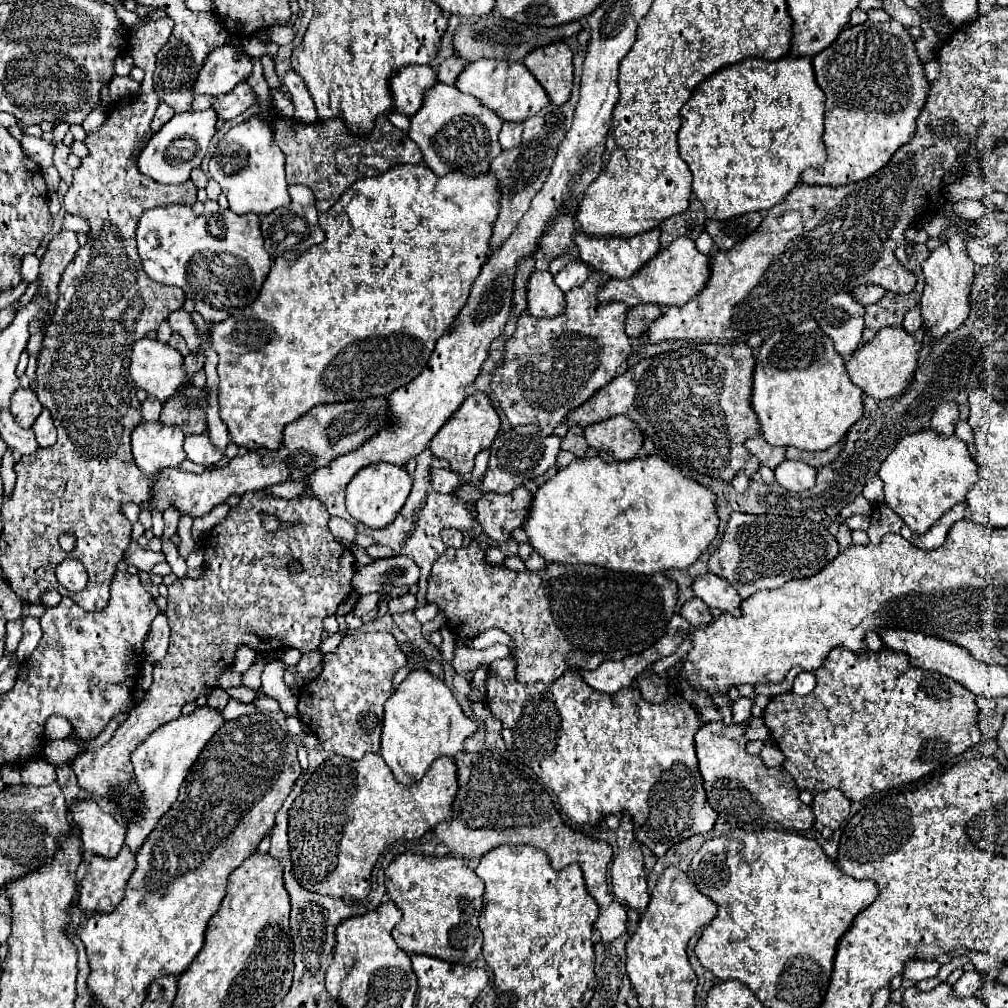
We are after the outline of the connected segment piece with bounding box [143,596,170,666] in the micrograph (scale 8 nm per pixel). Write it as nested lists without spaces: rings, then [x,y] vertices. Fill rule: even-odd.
[[[159,596],[157,600],[159,614],[155,616],[155,620],[151,622],[151,630],[147,640],[145,640],[145,659],[151,666],[157,666],[157,662],[161,662],[161,658],[166,655],[169,647],[170,628],[167,622],[166,610],[167,599]]]

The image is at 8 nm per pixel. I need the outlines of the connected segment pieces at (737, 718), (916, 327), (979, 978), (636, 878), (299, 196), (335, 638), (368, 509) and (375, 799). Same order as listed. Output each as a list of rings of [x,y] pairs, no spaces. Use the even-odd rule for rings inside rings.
[[[741,696],[741,698],[733,704],[733,722],[735,722],[735,724],[747,722],[747,720],[751,718],[751,708],[753,708],[753,700]]]
[[[919,308],[909,310],[909,312],[905,314],[905,320],[903,320],[903,330],[909,332],[909,334],[913,334],[913,336],[917,336],[921,328],[923,328],[923,322],[921,322],[921,312],[919,312]]]
[[[979,970],[973,972],[965,972],[957,982],[955,982],[955,990],[959,996],[975,996],[975,992],[985,984],[985,974]]]
[[[621,814],[619,822],[621,824],[617,828],[617,856],[611,866],[613,894],[619,902],[629,906],[637,914],[643,914],[649,904],[649,894],[641,846],[635,840],[631,816]]]
[[[289,186],[291,204],[279,210],[273,210],[269,216],[261,220],[261,230],[265,238],[265,250],[271,258],[295,260],[313,244],[321,244],[325,240],[325,232],[319,228],[319,212],[315,208],[315,196],[307,186]]]
[[[329,634],[329,638],[325,638],[325,640],[319,644],[319,652],[321,652],[321,654],[333,652],[333,650],[339,646],[341,638],[343,638],[343,636],[339,636],[339,634]]]
[[[371,464],[355,474],[347,486],[347,512],[367,528],[383,528],[399,514],[411,492],[411,476],[403,466],[393,464]]]
[[[365,754],[361,760],[331,756],[309,776],[289,810],[289,846],[297,882],[301,882],[309,892],[337,898],[349,896],[357,902],[365,900],[371,892],[371,872],[379,854],[385,852],[389,844],[399,840],[417,840],[439,822],[445,822],[451,816],[455,792],[457,776],[451,758],[437,758],[421,782],[399,786],[379,754]]]

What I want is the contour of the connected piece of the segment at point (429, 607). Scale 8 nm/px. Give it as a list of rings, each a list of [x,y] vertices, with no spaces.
[[[425,604],[423,608],[417,608],[417,610],[415,610],[415,616],[417,616],[417,620],[419,620],[421,624],[425,624],[425,622],[433,620],[437,612],[439,612],[439,610],[437,610],[435,604]]]

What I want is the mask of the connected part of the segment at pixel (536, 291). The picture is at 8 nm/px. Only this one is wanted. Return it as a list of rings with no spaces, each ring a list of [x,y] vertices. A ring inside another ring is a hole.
[[[535,270],[527,282],[527,312],[531,316],[557,316],[565,308],[565,294],[553,284],[553,274]]]

